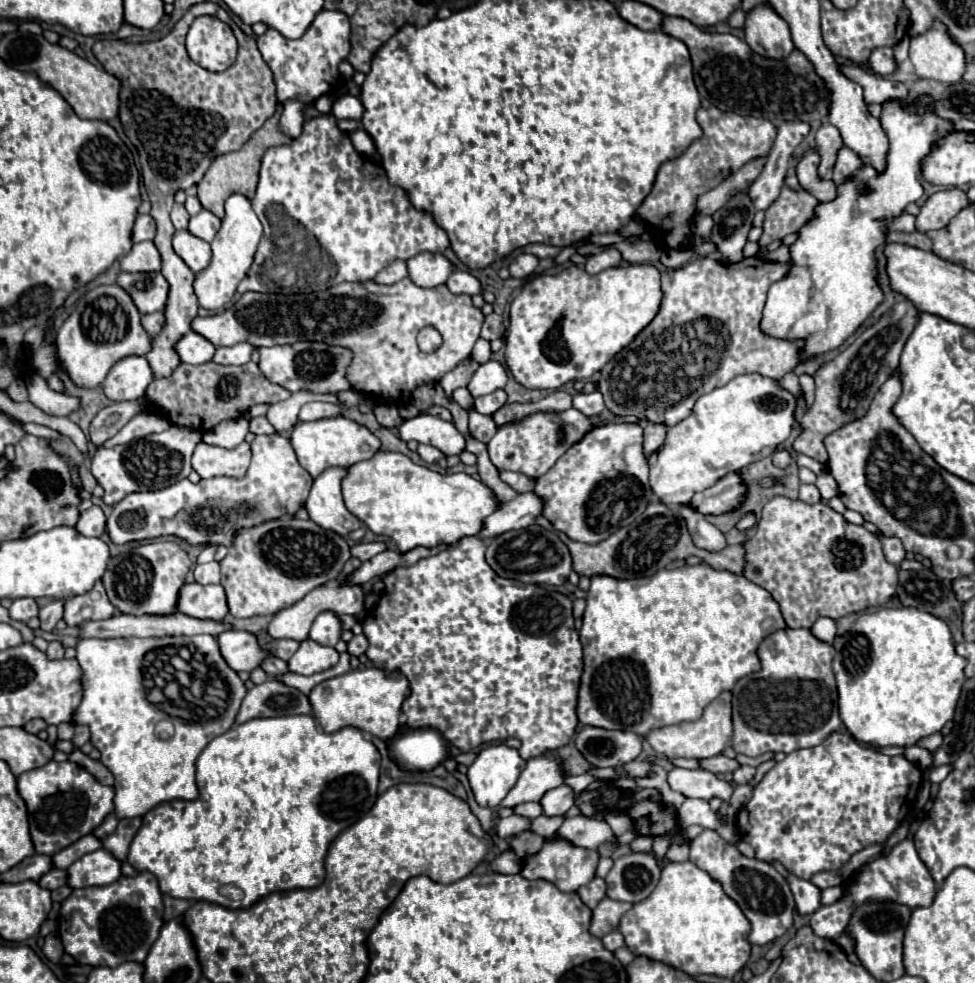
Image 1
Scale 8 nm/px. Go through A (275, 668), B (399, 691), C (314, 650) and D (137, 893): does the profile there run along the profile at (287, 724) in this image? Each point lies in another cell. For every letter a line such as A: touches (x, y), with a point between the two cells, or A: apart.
A: apart
B: touches (340, 728)
C: apart
D: touches (156, 879)

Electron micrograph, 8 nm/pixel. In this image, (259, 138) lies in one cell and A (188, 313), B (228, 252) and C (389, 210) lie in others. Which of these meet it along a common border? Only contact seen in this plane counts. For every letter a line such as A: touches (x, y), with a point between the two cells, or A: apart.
A: touches (235, 150)
B: touches (229, 196)
C: touches (260, 164)

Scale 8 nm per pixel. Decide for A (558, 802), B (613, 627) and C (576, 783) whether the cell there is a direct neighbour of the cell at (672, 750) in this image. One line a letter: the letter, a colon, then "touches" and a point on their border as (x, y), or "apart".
A: apart
B: touches (690, 720)
C: apart

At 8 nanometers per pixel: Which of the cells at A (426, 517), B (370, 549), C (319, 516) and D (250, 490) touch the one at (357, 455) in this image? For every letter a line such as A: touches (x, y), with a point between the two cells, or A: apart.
A: touches (364, 459)
B: apart
C: touches (328, 468)
D: touches (297, 458)

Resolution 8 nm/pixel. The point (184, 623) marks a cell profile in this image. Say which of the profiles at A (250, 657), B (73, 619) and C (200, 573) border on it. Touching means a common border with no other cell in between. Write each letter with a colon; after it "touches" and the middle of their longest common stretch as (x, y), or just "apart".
A: touches (224, 632)
B: touches (97, 619)
C: apart

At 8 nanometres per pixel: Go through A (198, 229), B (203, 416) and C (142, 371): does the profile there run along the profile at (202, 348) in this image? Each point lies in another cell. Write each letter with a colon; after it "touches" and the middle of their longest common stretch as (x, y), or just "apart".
A: apart
B: touches (196, 364)
C: apart

